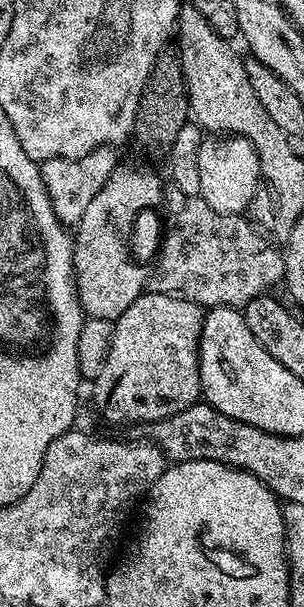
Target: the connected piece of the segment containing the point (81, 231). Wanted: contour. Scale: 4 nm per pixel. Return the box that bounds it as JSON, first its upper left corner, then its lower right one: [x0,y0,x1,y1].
[73,161,166,322]

